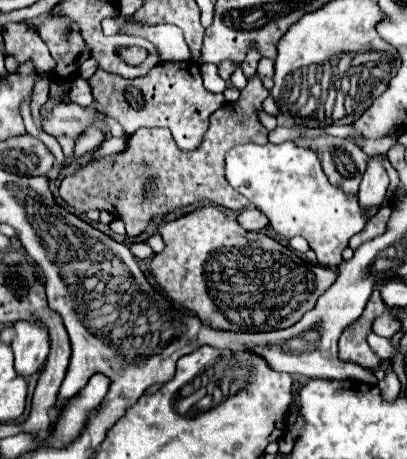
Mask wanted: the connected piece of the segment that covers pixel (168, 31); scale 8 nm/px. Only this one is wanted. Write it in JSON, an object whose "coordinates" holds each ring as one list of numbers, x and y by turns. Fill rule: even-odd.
{"coordinates":[[125,26,125,32,131,32,135,36,145,36,147,40,151,40,161,54,161,60,191,60,191,52,189,46,183,40,183,32,177,26,145,26,145,28,137,28,137,26]]}

